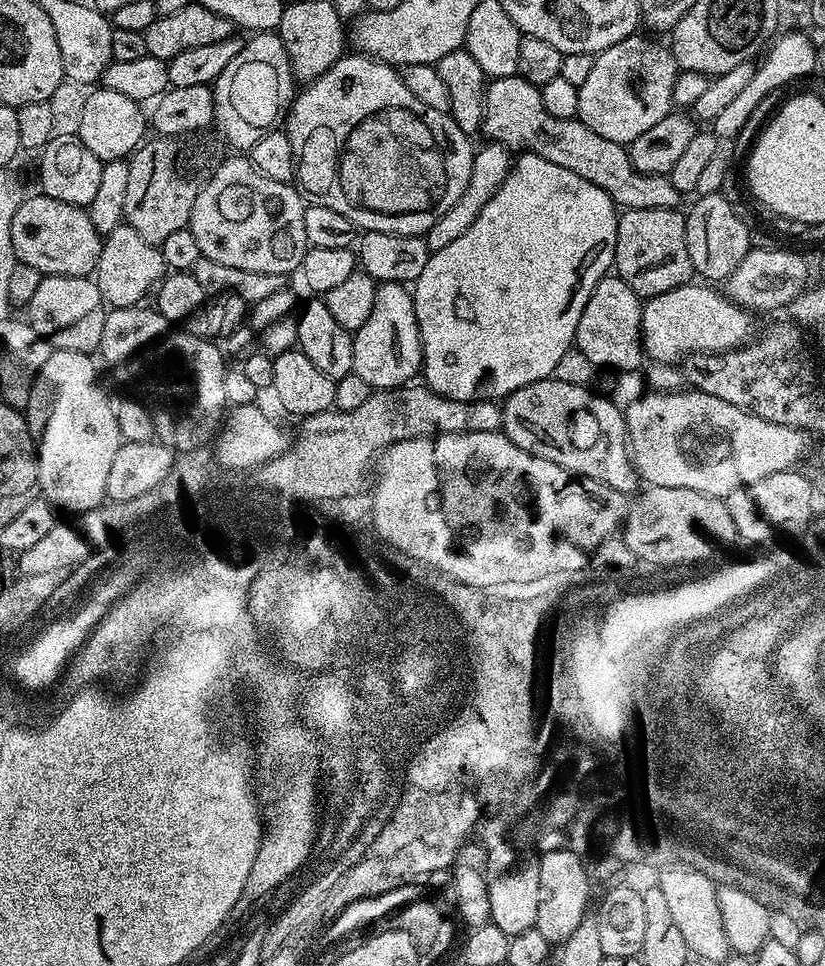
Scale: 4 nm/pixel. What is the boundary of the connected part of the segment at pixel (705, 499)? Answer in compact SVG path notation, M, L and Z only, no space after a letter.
M651 486L645 487L636 498L622 526L622 539L644 564L657 564L660 568L696 564L710 559L716 544L737 539L736 527L723 499L698 494L698 490Z

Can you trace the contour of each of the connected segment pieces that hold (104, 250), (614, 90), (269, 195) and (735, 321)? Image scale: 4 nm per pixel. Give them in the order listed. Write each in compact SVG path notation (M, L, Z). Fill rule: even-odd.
M126 222L103 237L100 257L96 263L94 279L100 291L101 301L109 309L131 308L139 305L144 295L151 293L166 275L166 265L157 245L146 242L138 230Z
M640 35L628 36L599 53L589 77L578 88L578 119L590 126L594 134L625 146L646 134L674 108L672 95L678 69L671 47L659 44L659 39Z
M232 154L229 160L219 164L220 161L205 179L192 211L190 227L194 238L198 238L200 255L214 258L214 262L222 266L238 266L238 270L258 270L258 274L284 276L288 272L295 273L310 247L304 225L305 197L292 184L274 182L274 178L263 176L247 155Z
M689 282L670 290L666 294L647 297L643 301L642 330L640 337L644 340L644 354L649 361L656 364L676 366L693 354L706 352L729 352L742 348L753 339L753 313L746 308L739 308L733 300L728 299L723 291L715 292L715 287L704 282Z

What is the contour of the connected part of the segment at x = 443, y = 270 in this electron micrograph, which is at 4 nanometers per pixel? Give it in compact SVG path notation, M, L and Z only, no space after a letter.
M524 154L513 163L507 179L482 206L482 214L474 218L470 230L462 234L446 250L438 250L429 255L426 270L414 282L411 289L414 310L420 327L420 340L424 344L424 363L422 365L422 380L439 396L450 400L496 400L505 398L520 387L530 386L552 376L554 366L566 354L568 348L573 347L578 330L578 318L582 318L582 310L586 302L590 302L590 294L598 286L603 276L609 275L616 258L616 239L618 238L618 205L608 197L594 182L586 182L586 178L578 178L570 170L562 166L554 166L554 162L546 162L546 158Z

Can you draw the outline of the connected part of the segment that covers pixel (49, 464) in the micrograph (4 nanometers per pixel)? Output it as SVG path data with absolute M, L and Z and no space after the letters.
M56 348L60 356L53 352L46 363L38 370L30 390L26 419L28 428L36 441L36 465L40 467L39 491L44 491L43 499L53 509L61 512L80 512L87 514L97 511L100 503L105 503L108 491L106 478L110 475L110 466L114 463L114 452L121 446L118 434L118 421L114 418L113 401L108 400L100 380L96 377L97 361L92 356L84 360L87 352L69 348Z

